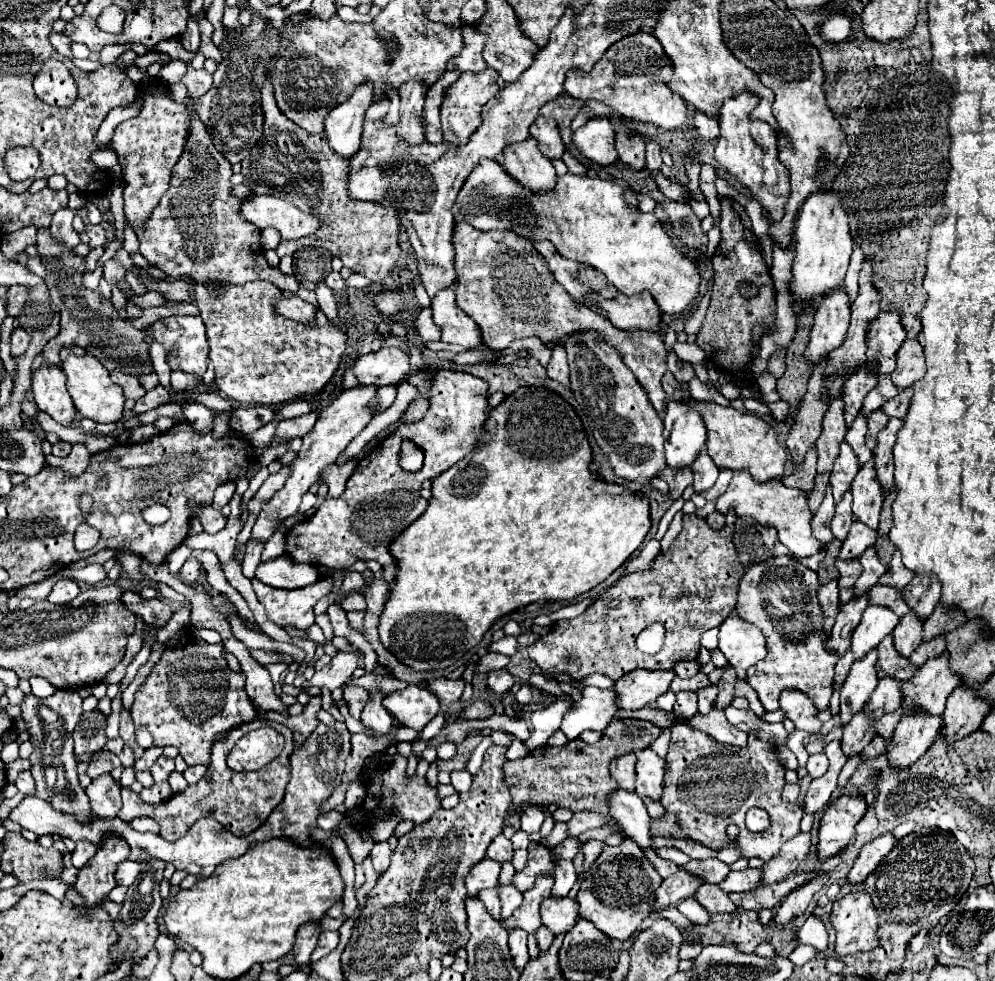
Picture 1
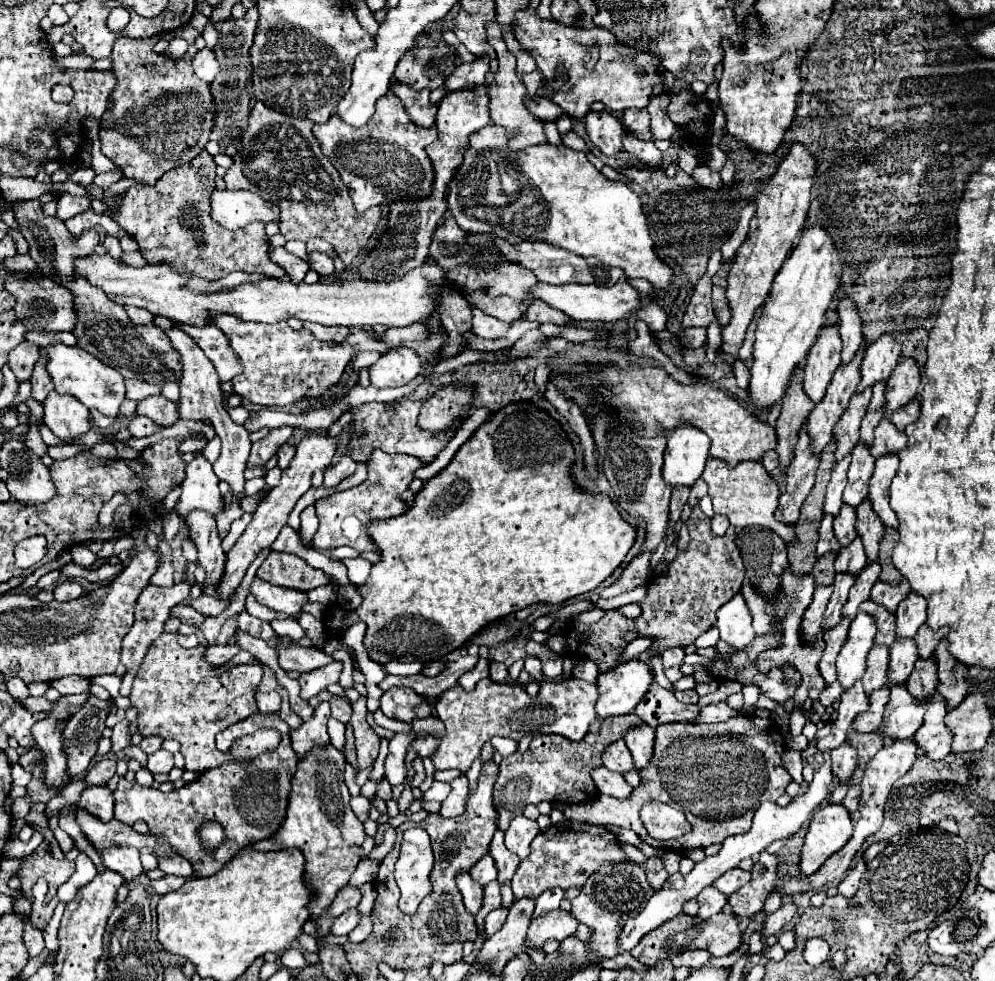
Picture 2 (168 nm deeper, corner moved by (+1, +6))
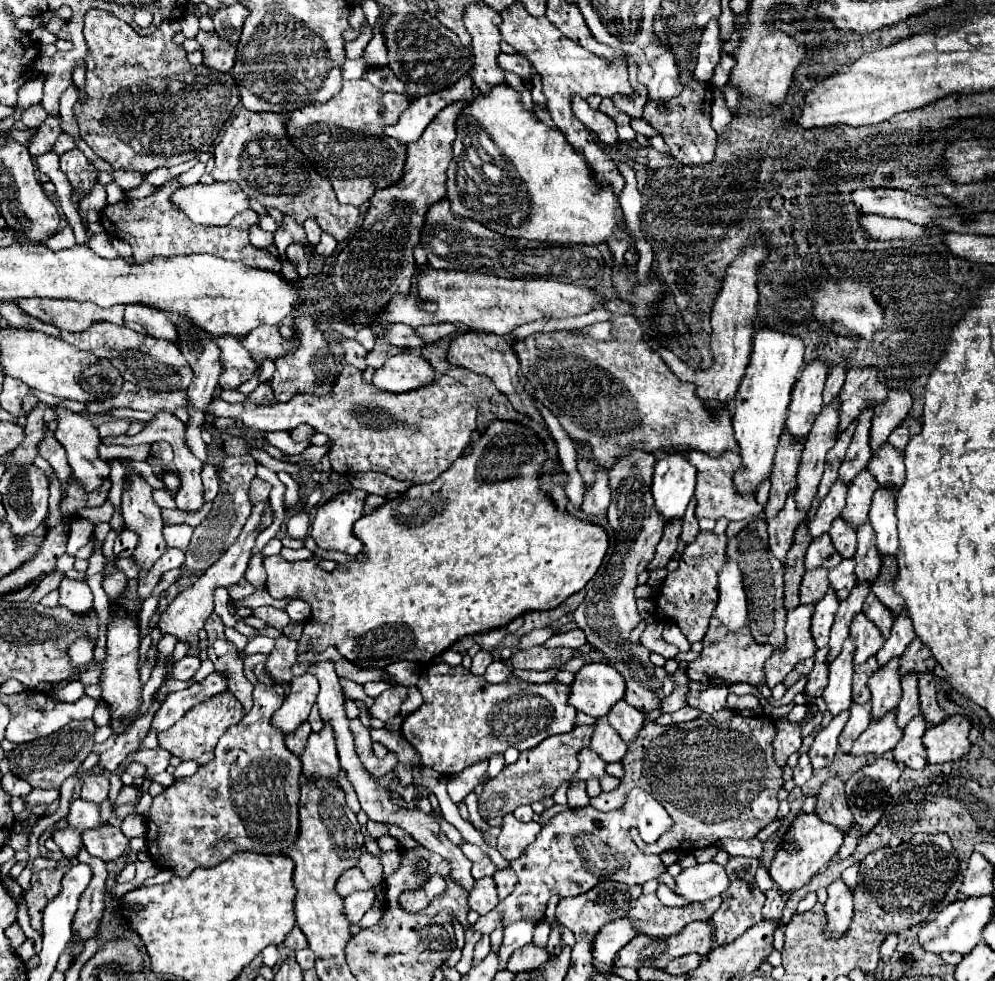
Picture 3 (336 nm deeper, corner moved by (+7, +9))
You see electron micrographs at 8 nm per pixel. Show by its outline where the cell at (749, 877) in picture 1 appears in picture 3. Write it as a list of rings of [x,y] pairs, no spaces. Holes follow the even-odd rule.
[[[709,861],[709,863],[685,869],[681,875],[675,877],[675,883],[677,883],[675,893],[695,903],[695,901],[705,901],[725,893],[725,889],[729,887],[729,877],[723,865]]]

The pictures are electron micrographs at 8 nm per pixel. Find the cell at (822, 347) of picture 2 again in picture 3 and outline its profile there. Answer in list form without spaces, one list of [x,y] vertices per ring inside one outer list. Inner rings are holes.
[[[817,357],[801,371],[801,377],[793,387],[789,417],[787,417],[787,431],[797,439],[807,437],[813,425],[813,419],[819,415],[823,407],[821,393],[823,393],[827,373],[829,373],[829,367]]]

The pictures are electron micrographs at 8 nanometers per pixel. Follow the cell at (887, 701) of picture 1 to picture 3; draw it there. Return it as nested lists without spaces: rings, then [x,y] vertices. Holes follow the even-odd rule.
[[[853,703],[853,705],[849,707],[849,711],[851,711],[851,717],[849,717],[845,729],[843,729],[841,735],[839,735],[839,747],[841,747],[843,751],[847,751],[847,753],[851,751],[853,741],[855,741],[855,739],[865,731],[865,727],[871,723],[871,707],[869,707],[869,703],[865,703],[865,705]]]

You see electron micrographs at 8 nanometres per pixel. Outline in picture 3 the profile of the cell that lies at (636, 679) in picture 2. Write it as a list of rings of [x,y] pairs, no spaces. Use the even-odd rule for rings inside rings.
[[[587,663],[575,673],[569,705],[595,719],[605,717],[625,697],[625,679],[609,663]]]

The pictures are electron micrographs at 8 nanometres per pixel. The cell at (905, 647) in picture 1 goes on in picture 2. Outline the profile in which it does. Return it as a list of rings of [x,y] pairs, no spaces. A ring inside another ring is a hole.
[[[897,638],[889,648],[889,670],[887,670],[887,686],[905,686],[915,662],[917,662],[917,646],[915,640]]]

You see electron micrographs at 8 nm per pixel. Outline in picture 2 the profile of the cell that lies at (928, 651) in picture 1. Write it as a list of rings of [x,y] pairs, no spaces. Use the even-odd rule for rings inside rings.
[[[927,658],[927,660],[917,660],[915,668],[909,676],[907,682],[907,690],[913,698],[921,698],[921,700],[933,700],[933,694],[937,692],[937,664],[935,658]]]

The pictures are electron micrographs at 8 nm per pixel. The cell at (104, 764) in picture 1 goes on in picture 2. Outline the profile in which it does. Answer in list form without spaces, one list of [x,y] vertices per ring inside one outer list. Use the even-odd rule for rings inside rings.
[[[99,760],[85,776],[85,786],[105,786],[115,776],[115,760]]]

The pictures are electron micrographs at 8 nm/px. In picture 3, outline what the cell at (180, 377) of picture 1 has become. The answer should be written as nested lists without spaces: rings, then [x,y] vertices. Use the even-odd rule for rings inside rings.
[[[129,305],[125,307],[125,323],[127,325],[139,323],[149,335],[179,343],[177,327],[163,311],[153,311],[151,307],[141,307],[141,305]]]

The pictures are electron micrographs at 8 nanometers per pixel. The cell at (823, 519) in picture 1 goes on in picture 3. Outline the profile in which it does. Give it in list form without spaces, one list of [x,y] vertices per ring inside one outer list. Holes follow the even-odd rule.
[[[823,533],[821,537],[815,537],[807,549],[805,555],[805,567],[807,569],[815,569],[815,567],[835,567],[841,563],[841,555],[837,555],[831,539],[827,533]]]

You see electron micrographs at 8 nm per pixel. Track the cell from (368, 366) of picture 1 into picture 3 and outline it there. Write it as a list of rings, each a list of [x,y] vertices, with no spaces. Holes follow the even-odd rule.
[[[397,353],[385,361],[373,375],[373,385],[385,391],[401,393],[411,391],[421,383],[429,383],[435,377],[433,367],[417,353]]]

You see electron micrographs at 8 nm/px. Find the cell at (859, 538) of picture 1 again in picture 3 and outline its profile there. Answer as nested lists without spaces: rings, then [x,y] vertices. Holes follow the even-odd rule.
[[[843,559],[837,567],[833,567],[829,571],[829,585],[835,589],[839,599],[845,599],[845,595],[849,595],[849,591],[853,589],[853,585],[857,581],[853,569],[855,569],[853,559]]]

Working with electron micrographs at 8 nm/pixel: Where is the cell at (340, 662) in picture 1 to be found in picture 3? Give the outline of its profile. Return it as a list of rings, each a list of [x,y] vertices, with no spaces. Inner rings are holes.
[[[305,673],[301,677],[293,677],[289,697],[283,701],[283,705],[273,715],[275,727],[279,727],[285,735],[295,731],[299,723],[307,719],[311,705],[317,699],[317,691],[319,691],[319,683],[315,675]]]

